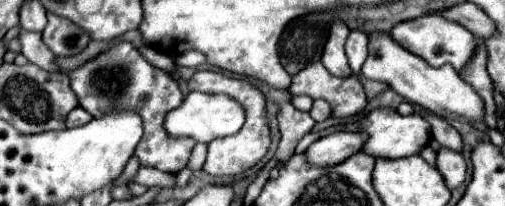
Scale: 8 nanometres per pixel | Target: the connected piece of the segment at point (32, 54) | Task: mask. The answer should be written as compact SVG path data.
M21 30L19 40L21 40L21 46L23 46L23 56L31 64L37 64L39 68L43 68L47 72L59 72L59 66L55 64L55 54L43 44L41 34Z

